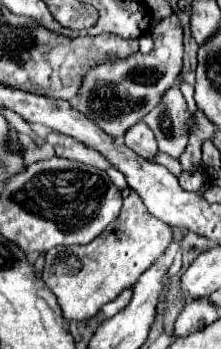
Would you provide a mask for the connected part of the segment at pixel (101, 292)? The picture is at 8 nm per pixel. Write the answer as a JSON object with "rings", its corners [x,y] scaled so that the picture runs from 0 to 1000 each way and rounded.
{"rings":[[[615,550],[561,567],[561,590],[525,636],[507,636],[434,688],[389,705],[253,705],[208,728],[208,756],[190,802],[235,825],[262,871],[308,917],[398,917],[480,865],[516,860],[552,831],[588,825],[670,762],[688,762],[715,734],[778,693],[778,665],[760,642],[688,625],[652,579],[633,579]]]}

